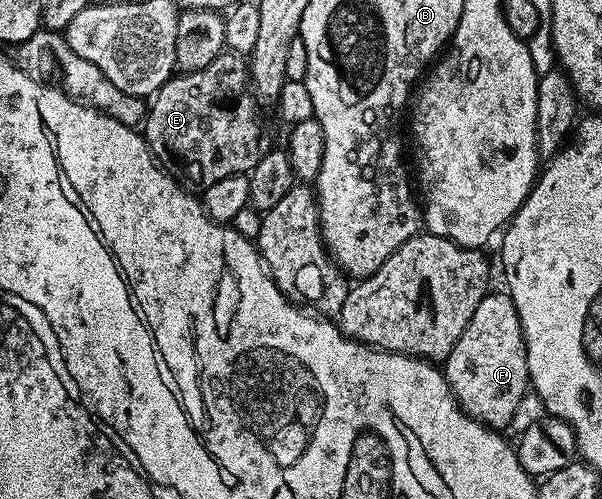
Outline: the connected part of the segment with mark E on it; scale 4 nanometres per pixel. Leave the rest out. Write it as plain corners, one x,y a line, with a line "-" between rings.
224,51
201,71
172,75
150,98
141,132
168,173
188,186
206,187
234,173
250,174
263,156
258,108
249,88
248,62
240,54

